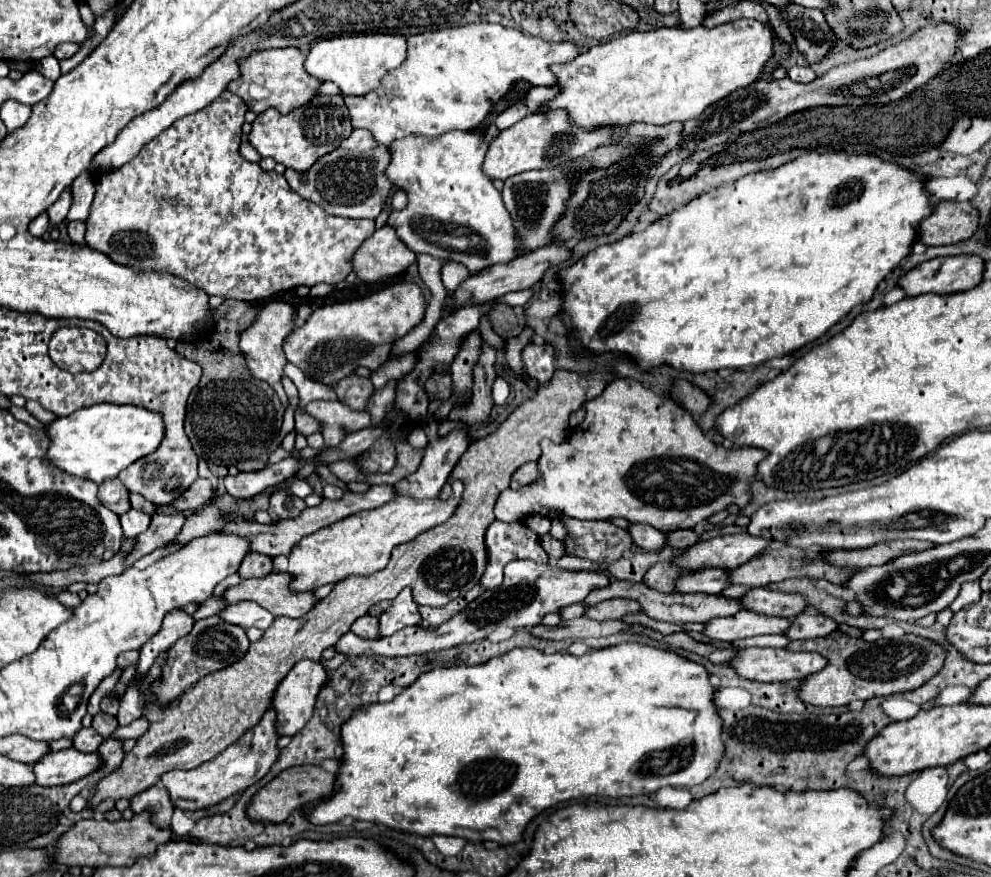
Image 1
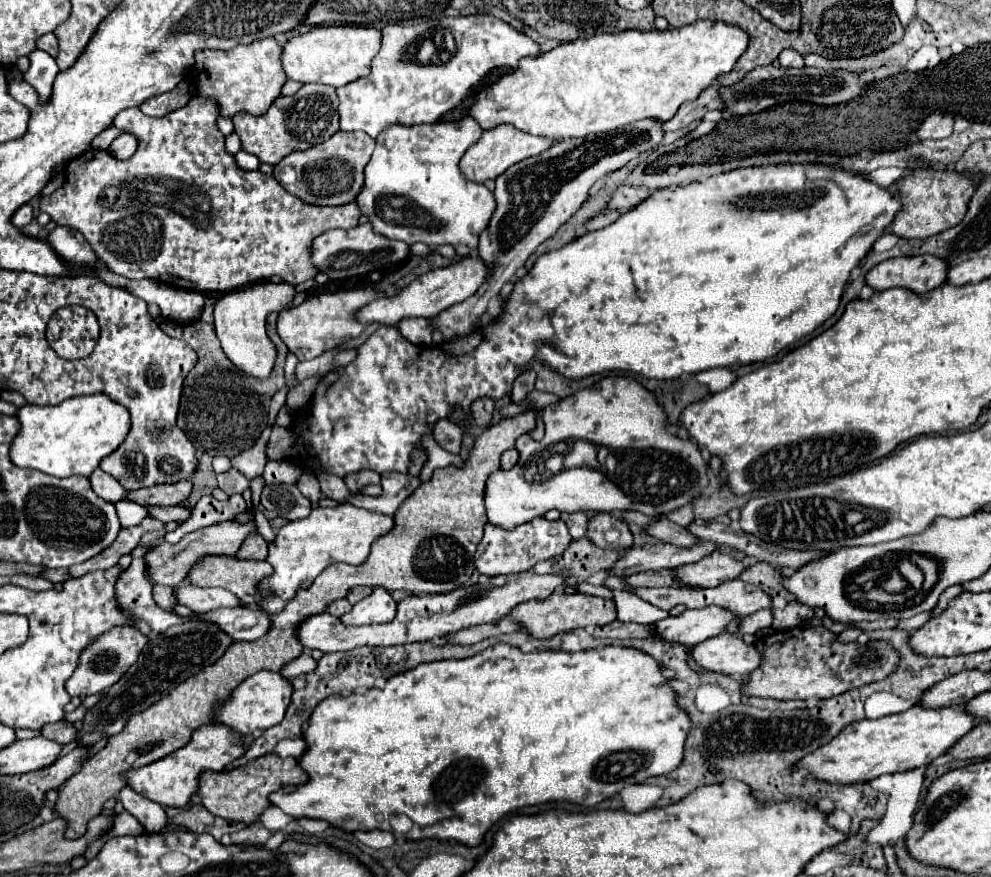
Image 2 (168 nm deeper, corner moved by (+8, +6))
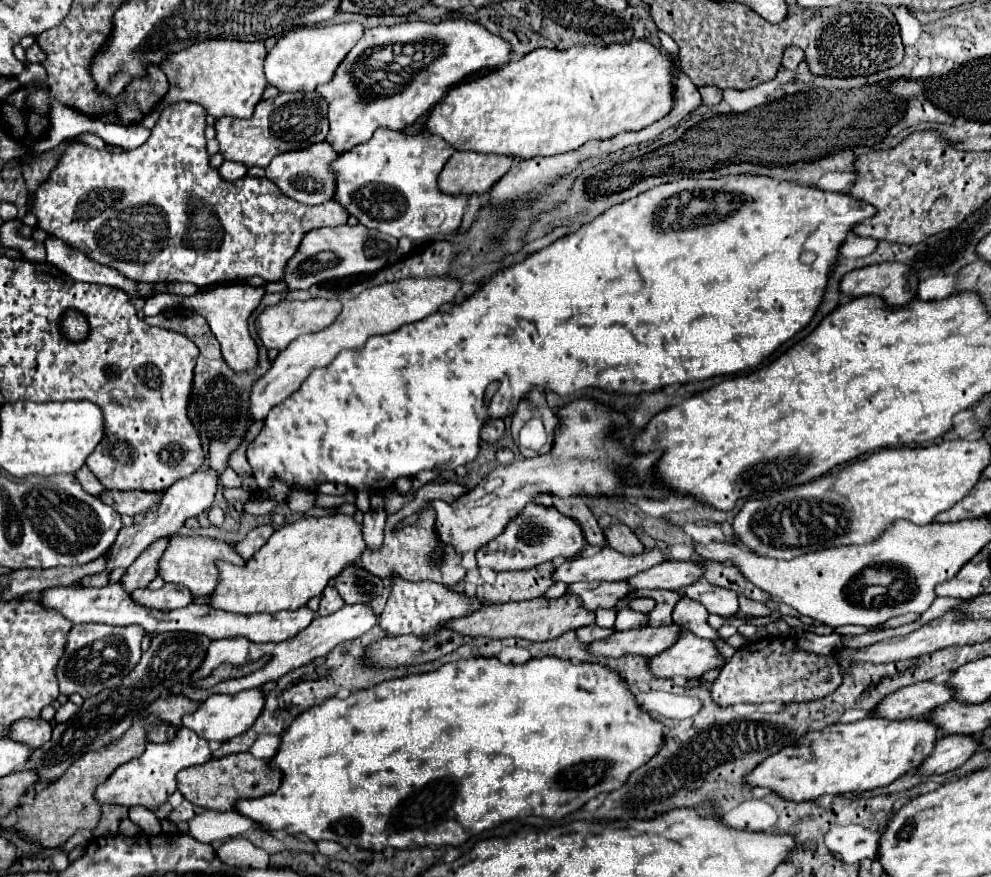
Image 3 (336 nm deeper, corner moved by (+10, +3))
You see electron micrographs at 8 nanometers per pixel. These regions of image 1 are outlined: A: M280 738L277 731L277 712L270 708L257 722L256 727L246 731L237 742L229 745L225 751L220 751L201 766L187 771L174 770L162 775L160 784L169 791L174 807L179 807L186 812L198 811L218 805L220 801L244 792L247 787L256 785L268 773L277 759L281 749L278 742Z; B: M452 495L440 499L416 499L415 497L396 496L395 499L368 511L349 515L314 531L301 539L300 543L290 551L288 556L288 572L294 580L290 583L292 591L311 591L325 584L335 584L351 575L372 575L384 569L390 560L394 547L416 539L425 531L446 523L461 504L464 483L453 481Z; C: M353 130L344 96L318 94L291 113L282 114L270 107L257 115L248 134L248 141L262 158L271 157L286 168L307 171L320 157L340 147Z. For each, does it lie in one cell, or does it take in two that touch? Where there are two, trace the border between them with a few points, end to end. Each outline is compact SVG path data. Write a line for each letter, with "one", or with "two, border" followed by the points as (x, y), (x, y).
A: one
B: one
C: one

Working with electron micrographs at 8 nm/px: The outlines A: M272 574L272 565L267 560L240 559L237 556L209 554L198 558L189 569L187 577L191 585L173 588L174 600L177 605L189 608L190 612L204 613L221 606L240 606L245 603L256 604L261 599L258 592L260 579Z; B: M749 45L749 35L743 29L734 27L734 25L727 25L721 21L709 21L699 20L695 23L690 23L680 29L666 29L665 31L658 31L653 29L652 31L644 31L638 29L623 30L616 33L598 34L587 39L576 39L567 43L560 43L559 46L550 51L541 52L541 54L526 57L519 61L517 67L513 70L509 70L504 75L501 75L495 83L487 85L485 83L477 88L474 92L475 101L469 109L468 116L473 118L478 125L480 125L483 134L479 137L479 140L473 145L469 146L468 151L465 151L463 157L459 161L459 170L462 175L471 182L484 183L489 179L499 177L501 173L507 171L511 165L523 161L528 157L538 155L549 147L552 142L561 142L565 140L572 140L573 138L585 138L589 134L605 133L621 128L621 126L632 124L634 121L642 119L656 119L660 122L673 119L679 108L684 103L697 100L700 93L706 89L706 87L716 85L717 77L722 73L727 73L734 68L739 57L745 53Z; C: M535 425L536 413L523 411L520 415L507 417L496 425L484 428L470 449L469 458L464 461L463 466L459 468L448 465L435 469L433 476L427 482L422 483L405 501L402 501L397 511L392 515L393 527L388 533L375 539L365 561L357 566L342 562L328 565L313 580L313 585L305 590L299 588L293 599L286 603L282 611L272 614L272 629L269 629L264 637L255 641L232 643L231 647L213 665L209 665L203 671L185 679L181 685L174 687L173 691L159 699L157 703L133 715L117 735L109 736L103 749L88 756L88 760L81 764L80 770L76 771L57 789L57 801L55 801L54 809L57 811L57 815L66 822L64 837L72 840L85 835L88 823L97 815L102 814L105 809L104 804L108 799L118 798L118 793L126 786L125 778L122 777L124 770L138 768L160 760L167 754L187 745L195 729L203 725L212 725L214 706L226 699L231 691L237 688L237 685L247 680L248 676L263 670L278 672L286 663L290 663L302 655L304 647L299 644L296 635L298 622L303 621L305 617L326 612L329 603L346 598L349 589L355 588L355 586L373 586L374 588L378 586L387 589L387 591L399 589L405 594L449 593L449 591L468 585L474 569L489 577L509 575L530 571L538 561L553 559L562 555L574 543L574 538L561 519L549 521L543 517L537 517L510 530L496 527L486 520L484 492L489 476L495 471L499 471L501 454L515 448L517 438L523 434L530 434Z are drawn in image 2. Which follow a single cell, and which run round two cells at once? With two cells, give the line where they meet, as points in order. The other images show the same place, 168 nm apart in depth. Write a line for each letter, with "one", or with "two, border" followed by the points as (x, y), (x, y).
A: two, border (191, 585), (226, 588), (241, 604)
B: two, border (483, 130), (492, 129), (501, 123), (507, 123), (521, 131), (545, 136), (551, 142)
C: two, border (488, 522), (483, 527), (483, 534), (473, 555), (473, 563), (476, 568)

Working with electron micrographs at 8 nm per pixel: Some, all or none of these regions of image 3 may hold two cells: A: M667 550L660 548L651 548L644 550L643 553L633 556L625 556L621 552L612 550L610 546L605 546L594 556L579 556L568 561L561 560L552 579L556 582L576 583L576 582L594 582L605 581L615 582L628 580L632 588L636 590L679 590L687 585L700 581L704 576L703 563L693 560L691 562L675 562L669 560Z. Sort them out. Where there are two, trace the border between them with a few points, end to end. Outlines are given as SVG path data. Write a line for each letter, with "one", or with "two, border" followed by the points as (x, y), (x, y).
A: two, border (668, 560), (656, 563), (627, 579)

